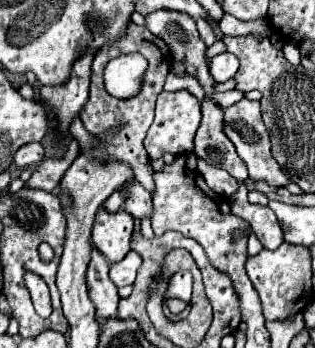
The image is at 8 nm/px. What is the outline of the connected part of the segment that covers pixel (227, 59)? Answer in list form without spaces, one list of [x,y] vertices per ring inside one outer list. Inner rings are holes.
[[[219,53],[209,61],[209,75],[217,83],[231,79],[237,71],[239,71],[239,59],[231,53]]]

